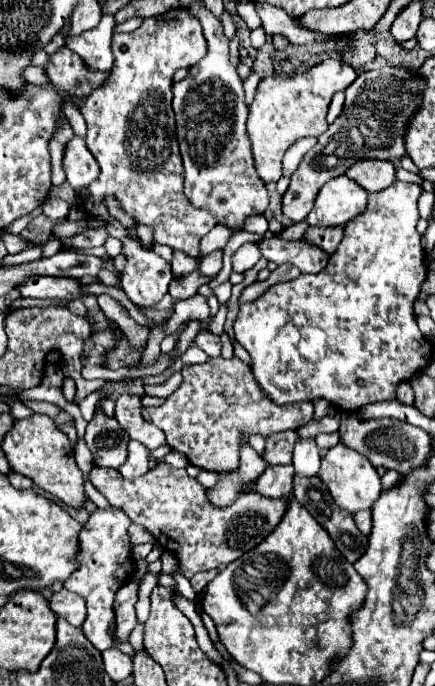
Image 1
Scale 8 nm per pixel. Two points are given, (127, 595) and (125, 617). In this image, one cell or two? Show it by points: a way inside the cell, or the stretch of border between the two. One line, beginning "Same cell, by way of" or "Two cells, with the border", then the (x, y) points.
Same cell, by way of (132, 600)

